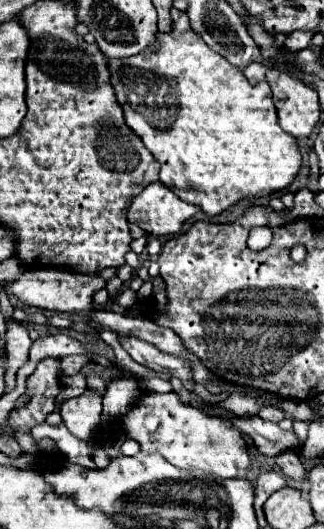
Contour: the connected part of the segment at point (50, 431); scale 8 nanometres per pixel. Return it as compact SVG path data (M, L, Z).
M41 422L41 424L35 424L31 428L31 434L35 440L41 440L41 438L51 438L55 440L57 448L63 452L65 460L73 462L73 464L81 464L81 466L87 466L89 470L97 468L97 464L93 462L93 456L91 456L91 450L87 446L83 446L83 442L75 436L69 434L69 430L63 426L63 424L57 424L57 426L51 426L47 422Z

